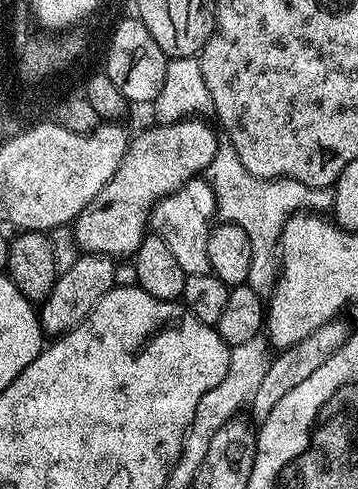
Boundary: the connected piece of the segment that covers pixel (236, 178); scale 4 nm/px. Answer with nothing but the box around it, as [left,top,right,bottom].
[206,142,330,294]

